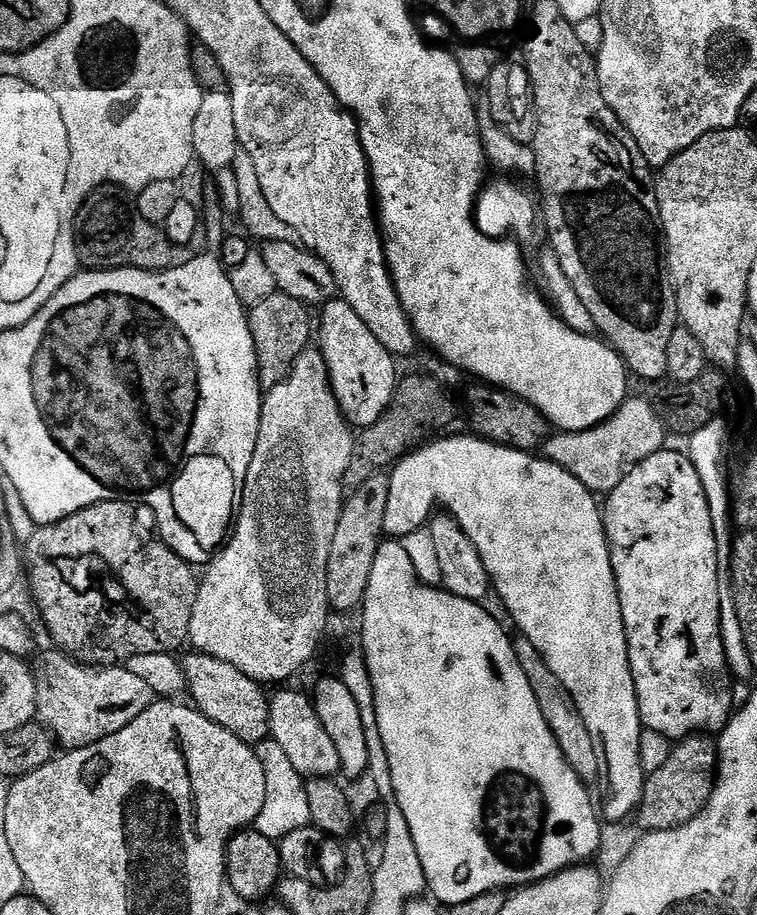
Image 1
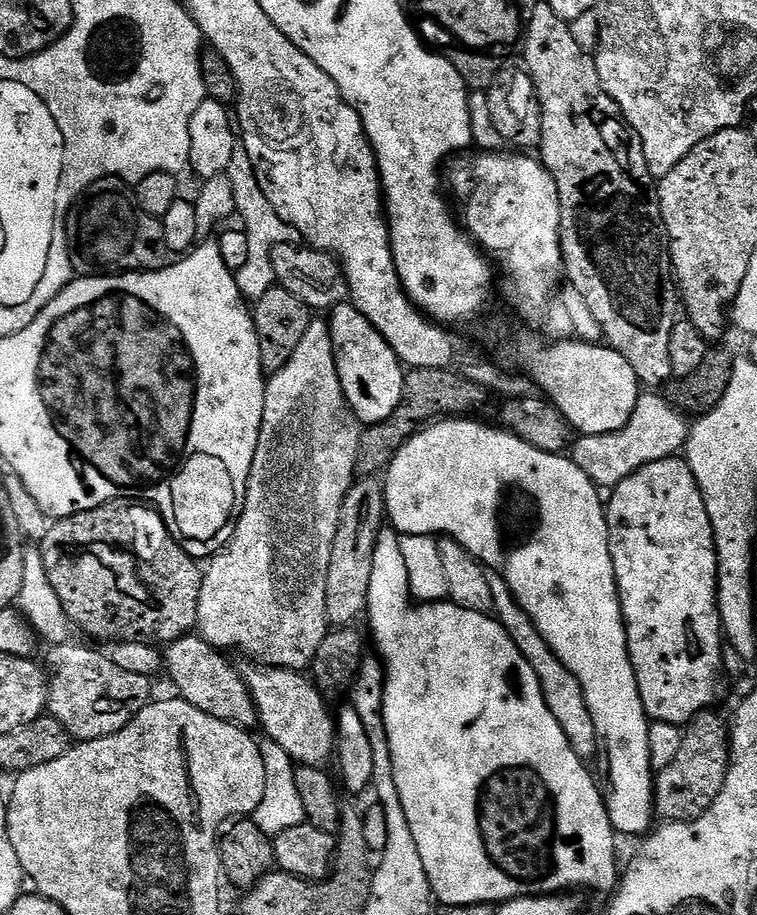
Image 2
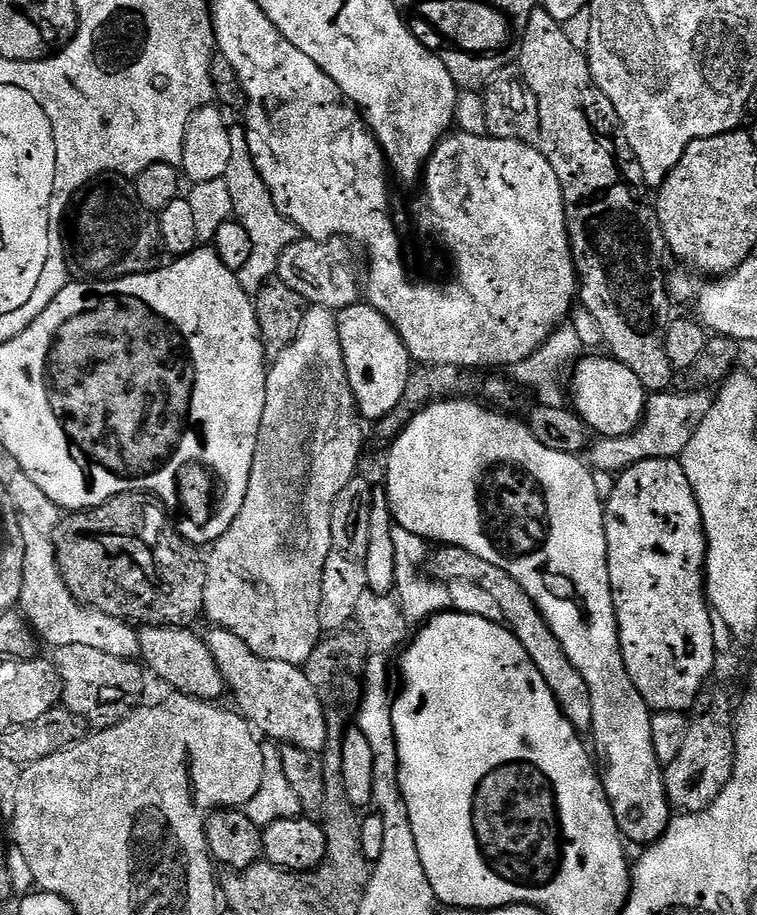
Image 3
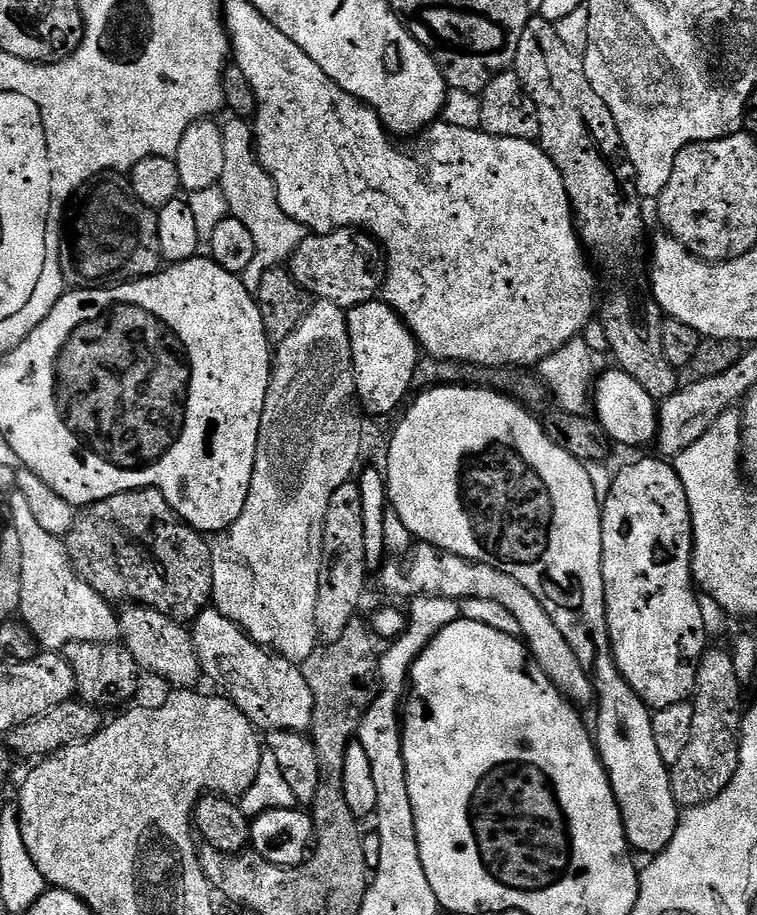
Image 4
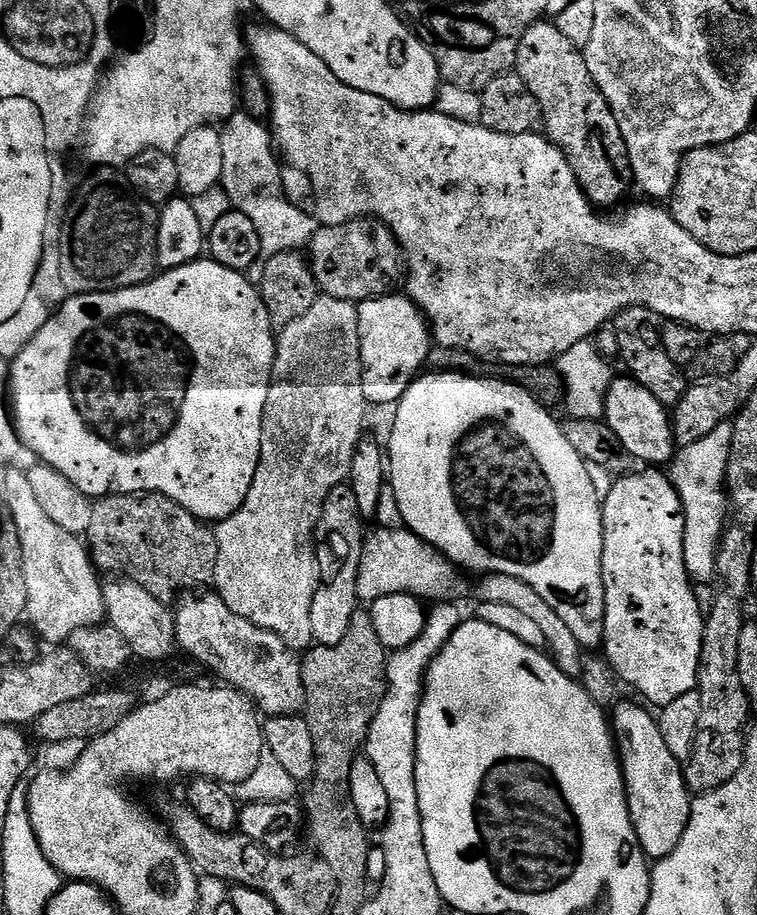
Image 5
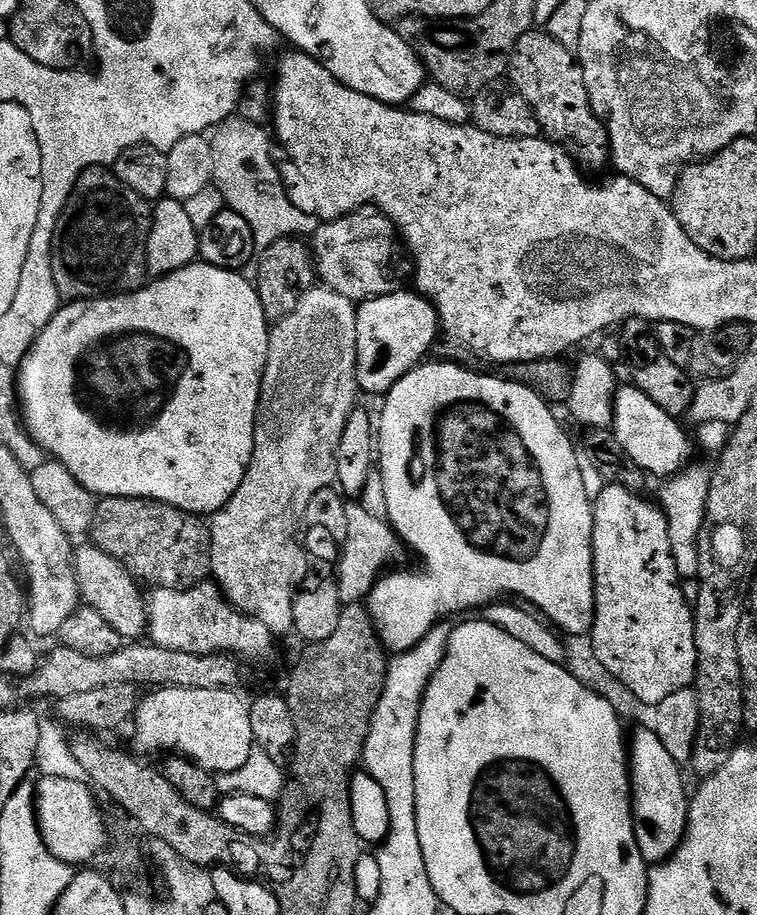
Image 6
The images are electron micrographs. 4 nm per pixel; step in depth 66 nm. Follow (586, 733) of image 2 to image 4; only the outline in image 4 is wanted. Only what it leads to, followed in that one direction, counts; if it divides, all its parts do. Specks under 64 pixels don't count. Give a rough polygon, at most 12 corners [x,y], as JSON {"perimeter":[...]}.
{"perimeter":[[417,543],[378,572],[405,598],[499,602],[546,678],[596,700],[546,606],[506,570]]}

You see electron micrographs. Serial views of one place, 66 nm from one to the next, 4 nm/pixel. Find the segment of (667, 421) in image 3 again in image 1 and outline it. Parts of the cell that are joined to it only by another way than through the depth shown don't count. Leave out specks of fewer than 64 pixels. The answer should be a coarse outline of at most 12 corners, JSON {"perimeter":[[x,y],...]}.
{"perimeter":[[651,399],[549,435],[542,455],[607,494],[665,447]]}

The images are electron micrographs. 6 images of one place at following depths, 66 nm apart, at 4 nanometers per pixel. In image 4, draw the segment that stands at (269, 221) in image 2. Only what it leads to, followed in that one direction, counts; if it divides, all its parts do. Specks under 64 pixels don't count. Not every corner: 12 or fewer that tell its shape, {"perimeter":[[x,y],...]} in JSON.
{"perimeter":[[222,126],[218,186],[253,235],[240,277],[255,295],[266,271],[290,260],[304,224],[282,211],[257,158],[255,129]]}

